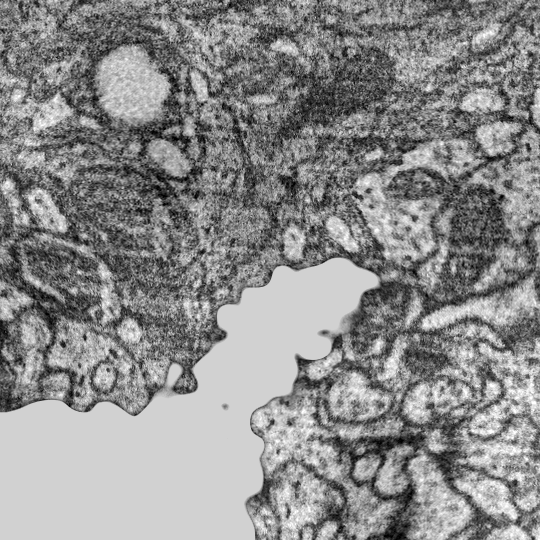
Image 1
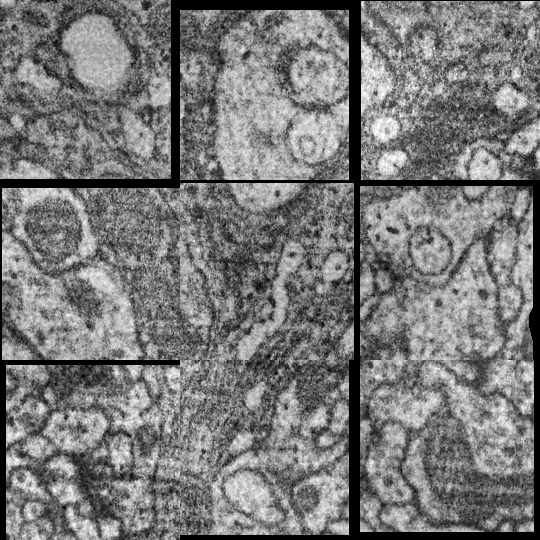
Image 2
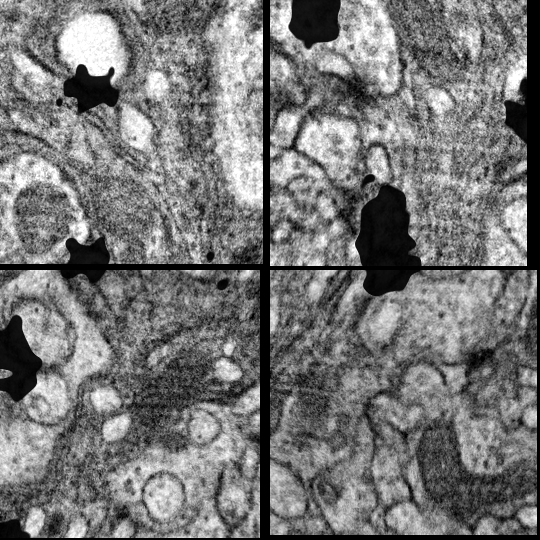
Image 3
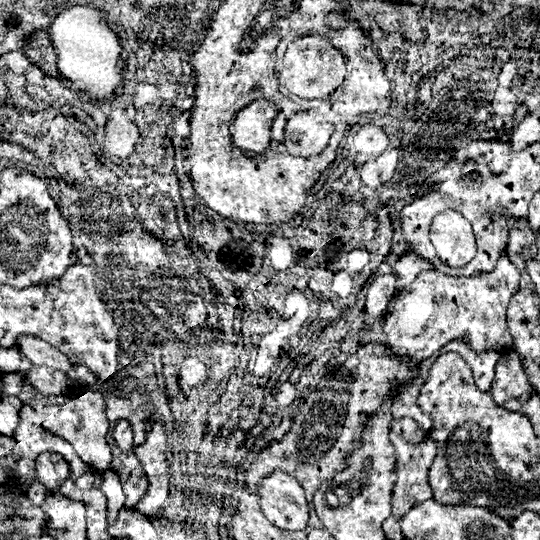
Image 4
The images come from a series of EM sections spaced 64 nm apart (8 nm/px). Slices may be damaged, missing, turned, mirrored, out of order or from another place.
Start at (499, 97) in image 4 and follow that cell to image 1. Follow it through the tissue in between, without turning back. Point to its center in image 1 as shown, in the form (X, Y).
(482, 102)

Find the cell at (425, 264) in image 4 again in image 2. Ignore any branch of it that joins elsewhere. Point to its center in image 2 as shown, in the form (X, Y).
(385, 280)

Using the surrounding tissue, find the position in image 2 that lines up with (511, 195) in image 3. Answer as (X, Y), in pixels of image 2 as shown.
(238, 468)

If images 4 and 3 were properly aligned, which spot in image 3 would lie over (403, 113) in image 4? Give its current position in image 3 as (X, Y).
(132, 378)

